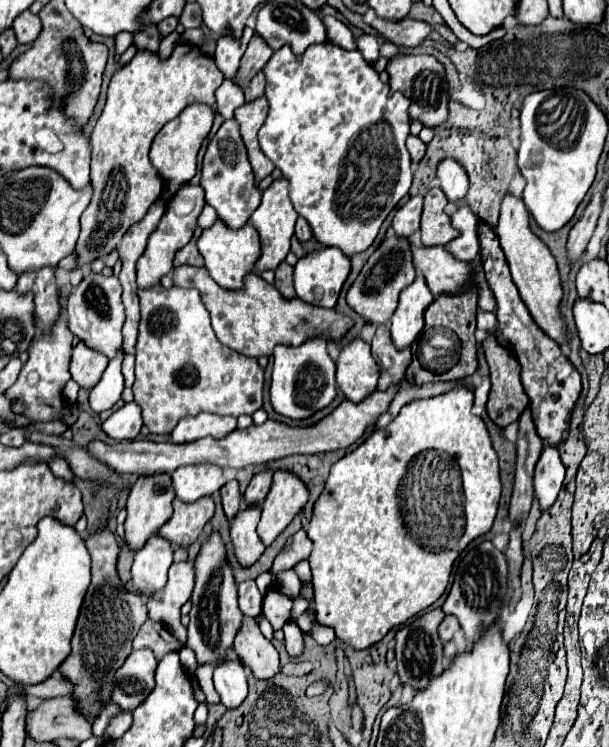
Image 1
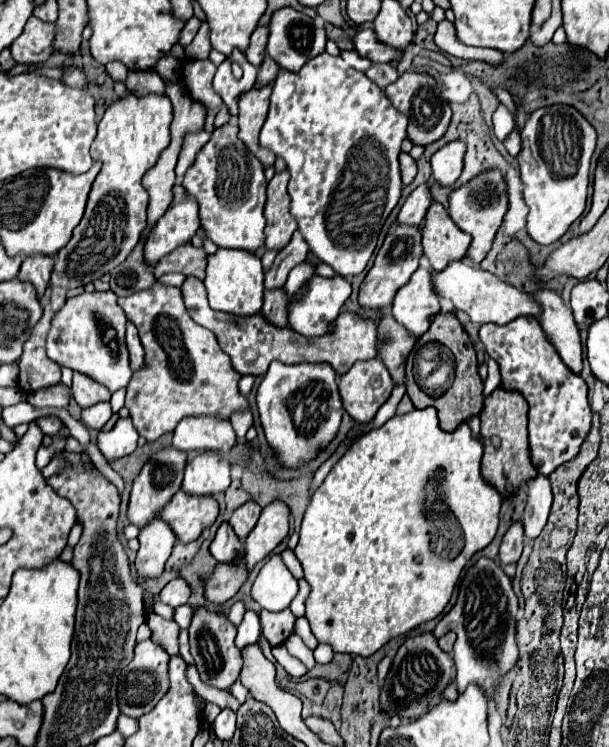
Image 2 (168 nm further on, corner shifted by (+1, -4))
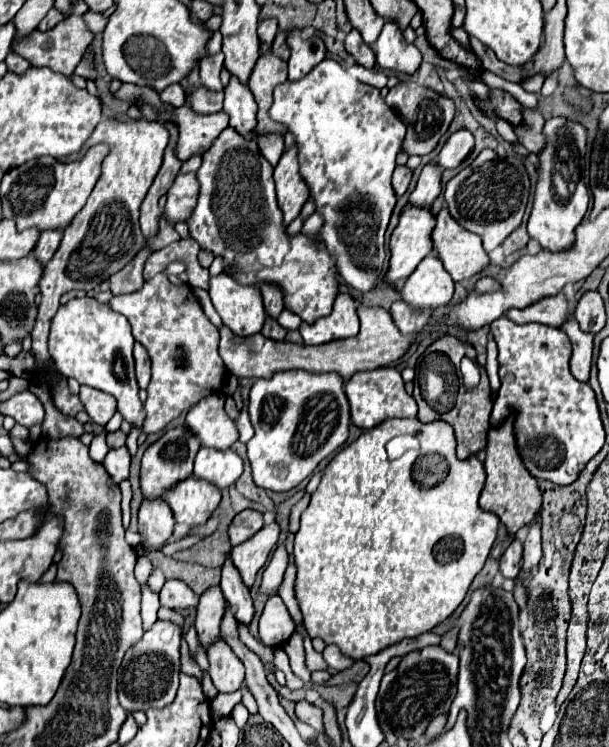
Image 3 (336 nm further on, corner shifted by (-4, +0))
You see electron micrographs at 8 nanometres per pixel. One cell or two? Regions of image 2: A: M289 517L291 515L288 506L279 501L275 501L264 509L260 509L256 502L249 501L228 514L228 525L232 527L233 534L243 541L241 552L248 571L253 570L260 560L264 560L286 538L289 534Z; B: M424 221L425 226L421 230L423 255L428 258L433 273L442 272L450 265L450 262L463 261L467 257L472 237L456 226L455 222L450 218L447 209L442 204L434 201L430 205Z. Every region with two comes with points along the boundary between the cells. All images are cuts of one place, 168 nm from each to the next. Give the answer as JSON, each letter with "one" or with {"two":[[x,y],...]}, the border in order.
{"A":{"two":[[261,509],[257,522],[243,540]]},"B":"one"}

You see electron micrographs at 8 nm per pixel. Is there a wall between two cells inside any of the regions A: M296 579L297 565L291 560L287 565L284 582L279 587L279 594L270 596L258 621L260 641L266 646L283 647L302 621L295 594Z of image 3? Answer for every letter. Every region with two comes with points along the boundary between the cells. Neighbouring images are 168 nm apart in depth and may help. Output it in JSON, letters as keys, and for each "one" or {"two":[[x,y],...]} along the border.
{"A":{"two":[[278,595],[292,617],[295,627]]}}

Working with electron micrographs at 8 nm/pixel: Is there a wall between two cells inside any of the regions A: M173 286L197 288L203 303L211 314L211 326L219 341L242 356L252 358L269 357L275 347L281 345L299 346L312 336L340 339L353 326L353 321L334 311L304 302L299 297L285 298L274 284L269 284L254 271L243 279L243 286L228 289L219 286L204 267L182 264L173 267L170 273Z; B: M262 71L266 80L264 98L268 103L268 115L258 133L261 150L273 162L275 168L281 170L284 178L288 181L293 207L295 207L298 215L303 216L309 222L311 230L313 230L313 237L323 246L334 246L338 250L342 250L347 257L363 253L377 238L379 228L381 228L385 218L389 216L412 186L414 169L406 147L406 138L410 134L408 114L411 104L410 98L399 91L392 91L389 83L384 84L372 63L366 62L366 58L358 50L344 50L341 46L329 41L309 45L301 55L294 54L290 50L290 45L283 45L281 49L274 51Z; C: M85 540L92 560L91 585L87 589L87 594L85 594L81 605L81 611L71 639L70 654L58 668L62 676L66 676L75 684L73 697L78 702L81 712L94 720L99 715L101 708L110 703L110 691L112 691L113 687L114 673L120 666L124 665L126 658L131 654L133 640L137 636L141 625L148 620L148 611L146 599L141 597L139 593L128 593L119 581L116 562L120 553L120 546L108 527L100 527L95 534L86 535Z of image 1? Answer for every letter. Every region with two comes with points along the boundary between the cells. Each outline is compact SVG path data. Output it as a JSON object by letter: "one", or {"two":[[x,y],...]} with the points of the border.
{"A":"one","B":"one","C":"one"}

